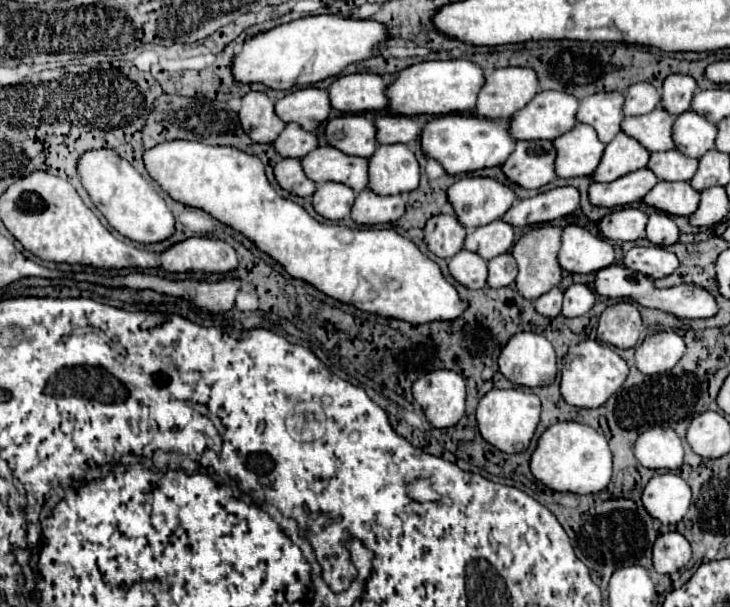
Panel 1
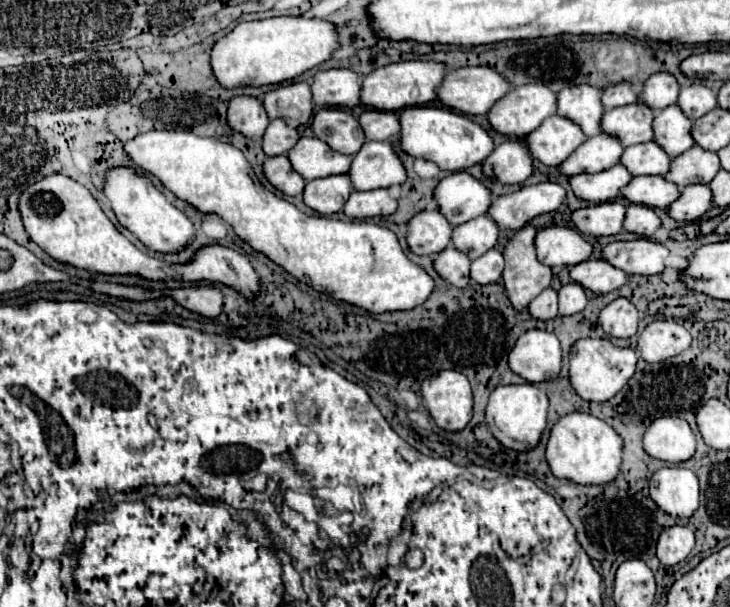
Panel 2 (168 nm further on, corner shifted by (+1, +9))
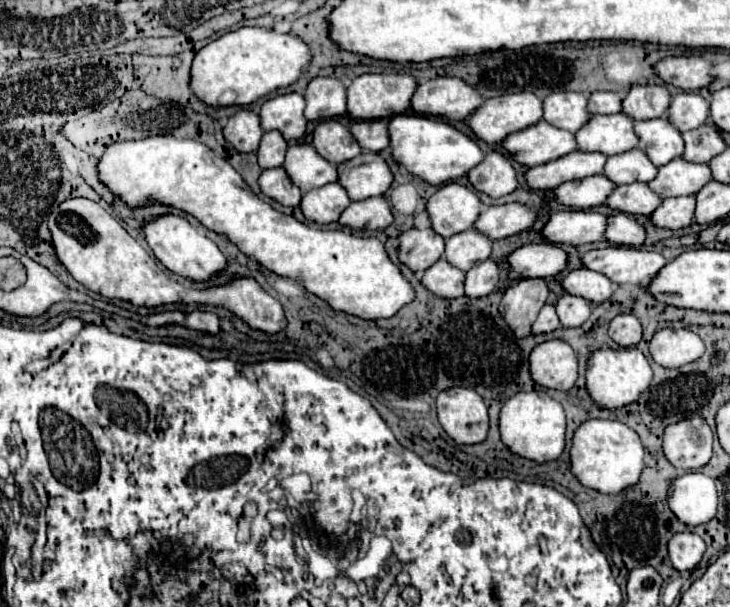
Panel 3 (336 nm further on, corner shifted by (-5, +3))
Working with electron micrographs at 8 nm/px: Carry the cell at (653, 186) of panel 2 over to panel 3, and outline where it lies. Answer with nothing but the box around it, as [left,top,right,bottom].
[606,183,662,215]

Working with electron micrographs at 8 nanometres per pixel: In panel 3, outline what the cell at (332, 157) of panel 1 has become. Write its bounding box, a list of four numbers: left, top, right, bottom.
[282,145,338,193]

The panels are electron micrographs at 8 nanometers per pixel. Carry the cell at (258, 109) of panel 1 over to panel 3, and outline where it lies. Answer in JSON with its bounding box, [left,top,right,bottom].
[224,109,264,153]

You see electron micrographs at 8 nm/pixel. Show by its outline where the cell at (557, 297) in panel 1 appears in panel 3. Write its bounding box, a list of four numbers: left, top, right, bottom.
[532,303,560,333]

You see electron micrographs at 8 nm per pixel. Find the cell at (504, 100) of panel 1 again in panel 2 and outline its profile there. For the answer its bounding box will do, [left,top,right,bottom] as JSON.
[438,67,512,115]

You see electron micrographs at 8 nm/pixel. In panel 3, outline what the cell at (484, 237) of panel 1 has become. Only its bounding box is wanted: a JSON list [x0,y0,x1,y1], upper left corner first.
[444,229,492,271]

